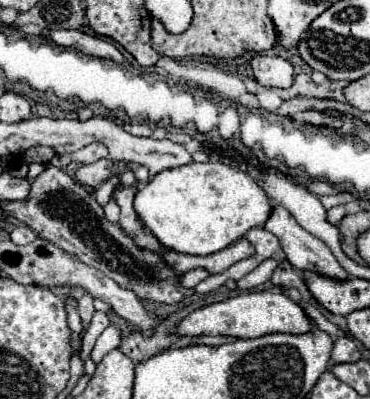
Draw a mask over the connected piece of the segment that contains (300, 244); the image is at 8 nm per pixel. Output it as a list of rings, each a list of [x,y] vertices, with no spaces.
[[[274,205],[272,209],[272,215],[270,219],[266,221],[264,229],[268,229],[270,233],[274,233],[280,243],[282,243],[282,249],[286,253],[286,259],[298,269],[298,271],[312,271],[316,275],[322,275],[322,277],[330,277],[330,279],[338,279],[338,281],[346,281],[348,279],[348,273],[342,269],[342,265],[336,261],[336,257],[332,255],[332,251],[314,235],[310,235],[306,229],[302,229],[294,219],[292,215],[282,207],[282,205]]]

